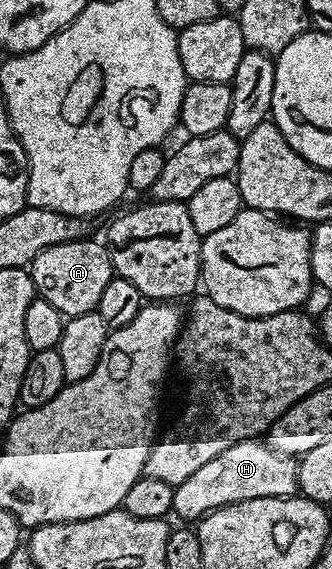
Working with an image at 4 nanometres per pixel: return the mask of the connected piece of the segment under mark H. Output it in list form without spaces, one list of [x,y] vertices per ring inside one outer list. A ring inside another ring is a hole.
[[[251,439],[220,451],[216,459],[204,463],[184,483],[174,486],[173,516],[183,517],[183,522],[197,523],[225,505],[248,499],[265,497],[292,497],[298,493],[298,461],[269,449],[262,439]]]

